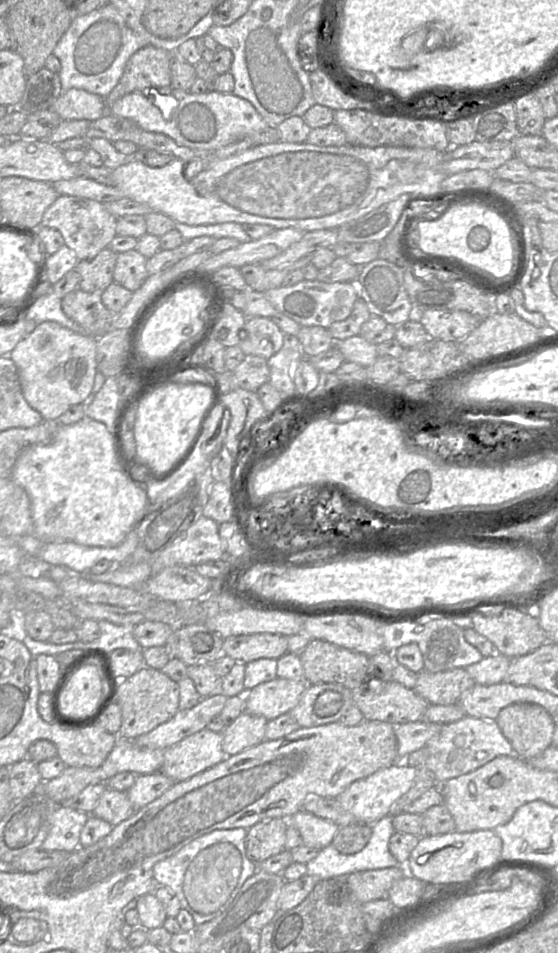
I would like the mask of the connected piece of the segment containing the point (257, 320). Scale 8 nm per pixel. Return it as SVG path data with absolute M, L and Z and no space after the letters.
M248 317L244 326L246 338L239 347L245 355L260 356L269 359L283 346L284 332L272 318Z

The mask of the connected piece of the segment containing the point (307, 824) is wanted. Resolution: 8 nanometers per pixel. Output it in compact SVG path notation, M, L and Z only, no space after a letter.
M300 810L288 819L295 826L303 839L303 844L321 850L330 845L339 826L332 821Z

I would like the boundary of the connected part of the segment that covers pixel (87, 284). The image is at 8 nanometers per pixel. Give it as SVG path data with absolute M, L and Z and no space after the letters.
M105 248L92 259L80 260L75 270L80 274L81 290L102 293L112 282L118 253Z

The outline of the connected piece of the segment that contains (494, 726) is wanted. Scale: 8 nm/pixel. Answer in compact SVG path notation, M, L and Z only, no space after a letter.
M467 715L458 721L443 724L439 733L429 739L425 746L429 750L425 768L434 774L437 784L472 772L497 756L514 755L513 747L503 735L496 720Z

